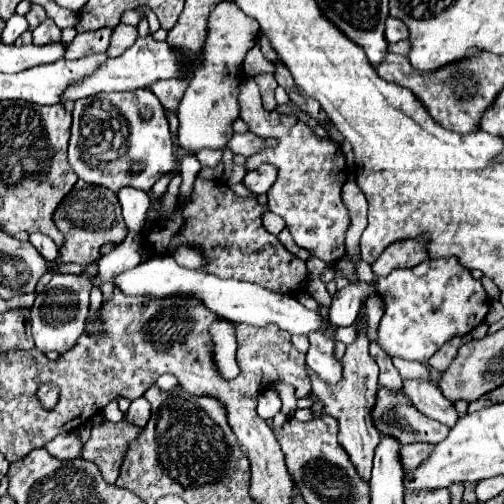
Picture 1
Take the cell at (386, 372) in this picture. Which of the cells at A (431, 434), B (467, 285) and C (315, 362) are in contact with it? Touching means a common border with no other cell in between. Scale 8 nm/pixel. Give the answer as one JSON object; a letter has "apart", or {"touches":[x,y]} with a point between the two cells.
{"A":{"touches":[389,387]},"B":{"touches":[384,350]},"C":"apart"}

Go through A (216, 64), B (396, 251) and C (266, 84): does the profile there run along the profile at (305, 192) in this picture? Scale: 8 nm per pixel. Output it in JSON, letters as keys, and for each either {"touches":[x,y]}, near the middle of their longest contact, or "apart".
{"A":{"touches":[238,96]},"B":"apart","C":{"touches":[261,96]}}

